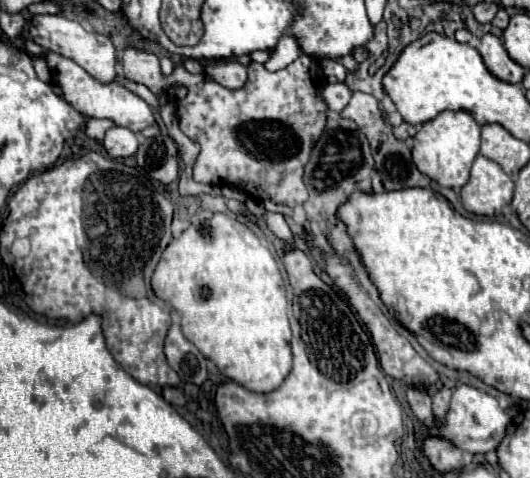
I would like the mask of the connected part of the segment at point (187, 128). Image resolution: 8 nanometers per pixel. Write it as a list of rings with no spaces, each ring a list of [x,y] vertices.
[[[129,47],[123,53],[123,71],[125,71],[125,79],[141,83],[145,87],[149,87],[157,97],[163,97],[169,93],[169,89],[181,85],[187,89],[187,95],[179,101],[175,101],[177,105],[177,121],[179,121],[179,129],[195,143],[199,143],[201,151],[197,155],[197,161],[193,165],[193,179],[205,185],[243,185],[247,187],[249,195],[255,199],[269,199],[275,203],[283,203],[289,207],[295,207],[297,203],[305,203],[309,193],[307,187],[303,183],[303,169],[307,165],[307,161],[311,159],[311,149],[313,145],[319,141],[325,125],[327,125],[327,103],[321,97],[319,91],[319,83],[317,79],[317,71],[319,71],[319,63],[311,57],[299,57],[295,59],[289,67],[269,73],[263,65],[259,63],[249,63],[247,71],[249,71],[249,79],[241,89],[225,89],[223,85],[217,85],[217,81],[213,81],[209,75],[199,73],[193,75],[189,73],[183,65],[177,65],[175,71],[171,75],[163,75],[161,67],[159,67],[159,57],[155,53],[137,49],[137,47]]]

